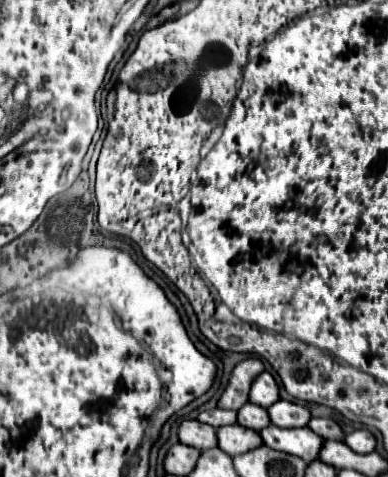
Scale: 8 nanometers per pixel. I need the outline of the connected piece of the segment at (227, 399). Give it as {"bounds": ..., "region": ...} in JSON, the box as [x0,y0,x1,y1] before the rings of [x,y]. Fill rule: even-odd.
{"bounds":[217,359,265,411],"region":[[[245,359],[245,361],[241,361],[241,363],[233,369],[231,379],[229,379],[229,385],[227,385],[227,389],[223,391],[217,407],[239,411],[239,409],[249,401],[251,383],[253,383],[255,377],[257,377],[259,373],[263,373],[263,371],[265,371],[265,367],[263,367],[261,359]]]}

